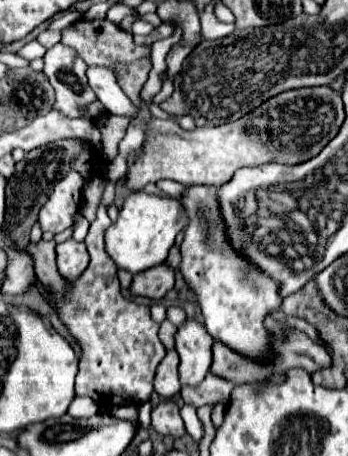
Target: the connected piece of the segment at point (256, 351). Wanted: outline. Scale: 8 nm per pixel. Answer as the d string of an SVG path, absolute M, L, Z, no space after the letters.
M194 185L188 187L188 195L180 199L190 215L180 247L180 271L188 287L198 295L198 305L206 319L208 333L214 339L228 343L228 347L234 351L242 351L248 357L266 359L270 345L262 319L270 309L280 309L282 299L278 297L276 283L272 283L272 279L260 275L256 267L248 267L240 255L232 255L232 251L228 251L228 243L224 243L224 223L220 223L220 209L216 207L214 191L216 189L212 187Z

